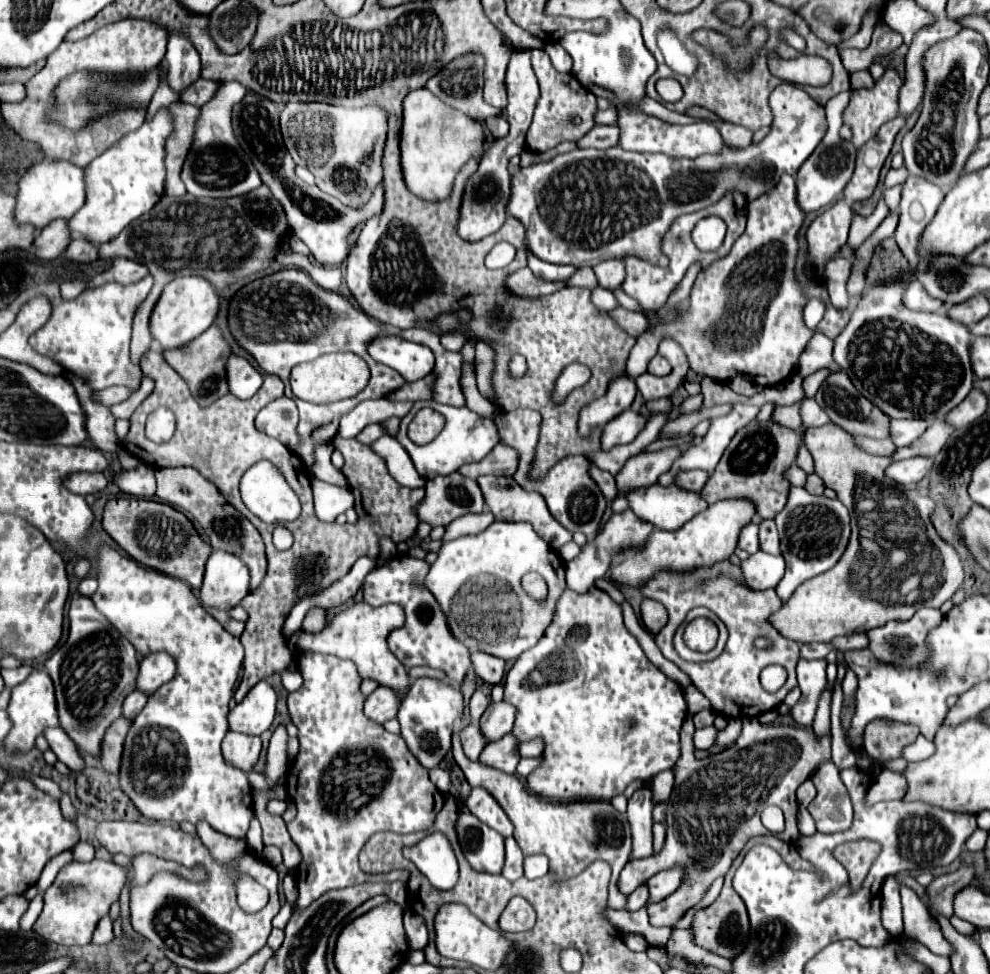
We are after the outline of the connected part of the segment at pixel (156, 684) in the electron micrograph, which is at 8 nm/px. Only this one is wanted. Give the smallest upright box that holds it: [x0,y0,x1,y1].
[137,653,175,695]

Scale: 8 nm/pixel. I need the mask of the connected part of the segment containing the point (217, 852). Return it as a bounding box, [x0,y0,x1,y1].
[197,821,247,865]

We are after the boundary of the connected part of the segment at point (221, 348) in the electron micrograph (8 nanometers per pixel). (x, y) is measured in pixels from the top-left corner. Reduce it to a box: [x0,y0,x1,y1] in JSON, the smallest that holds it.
[165,327,231,407]

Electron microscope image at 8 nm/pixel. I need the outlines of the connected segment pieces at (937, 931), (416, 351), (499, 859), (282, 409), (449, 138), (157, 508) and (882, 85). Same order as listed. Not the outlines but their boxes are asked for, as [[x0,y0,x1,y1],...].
[[901,885,951,955],[367,337,435,381],[457,811,505,875],[255,397,299,449],[399,87,495,201],[103,497,211,589],[843,69,903,147]]

